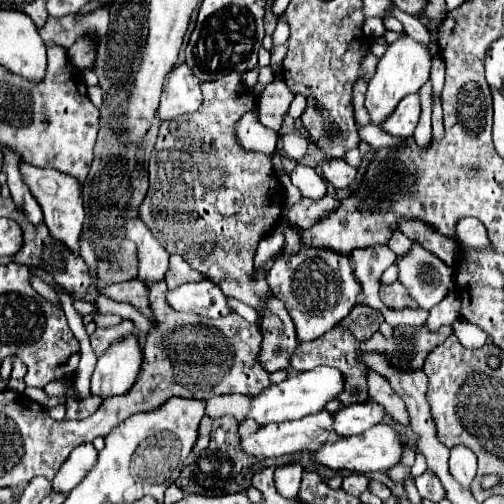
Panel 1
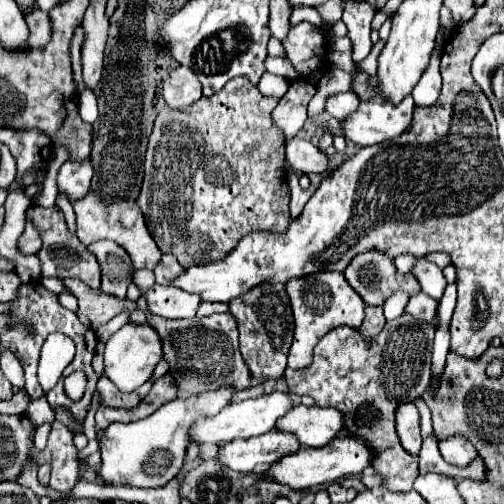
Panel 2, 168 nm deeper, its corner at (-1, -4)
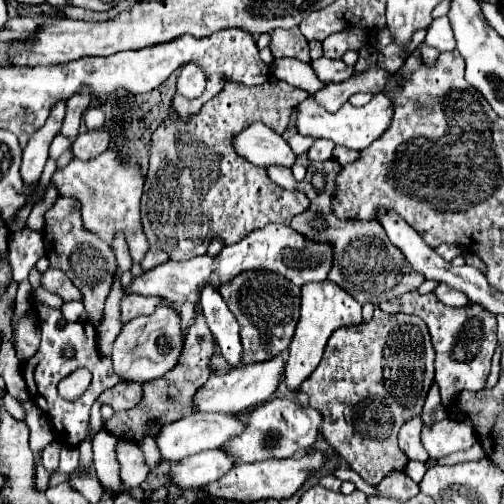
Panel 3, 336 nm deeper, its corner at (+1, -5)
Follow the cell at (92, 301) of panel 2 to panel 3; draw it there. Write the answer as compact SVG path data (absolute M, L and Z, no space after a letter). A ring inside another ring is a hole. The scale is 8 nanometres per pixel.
M48 268L44 274L42 274L42 280L40 280L42 288L58 294L64 302L70 302L70 300L80 300L82 294L78 292L78 288L70 282L70 278L66 278L66 274L62 274L62 270L58 268Z

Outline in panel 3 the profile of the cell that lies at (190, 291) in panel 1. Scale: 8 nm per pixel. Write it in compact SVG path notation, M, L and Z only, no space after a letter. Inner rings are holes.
M126 294L126 298L122 298L122 302L120 302L120 318L122 318L122 324L130 322L130 320L136 318L136 316L148 316L148 314L152 314L154 308L156 308L160 302L176 308L176 304L170 304L170 302L162 300L162 298Z

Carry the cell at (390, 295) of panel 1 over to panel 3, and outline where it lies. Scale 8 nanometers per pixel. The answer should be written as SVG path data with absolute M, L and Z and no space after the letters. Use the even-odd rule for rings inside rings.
M330 158L322 164L310 164L308 166L308 174L302 182L296 182L294 176L292 176L292 170L290 168L284 168L284 166L270 166L268 168L268 176L272 182L276 182L280 188L300 188L308 200L310 200L310 208L304 210L302 214L298 214L294 220L292 220L292 228L296 232L300 232L302 236L308 236L310 240L314 242L326 242L332 246L334 250L334 262L332 262L332 270L328 274L328 280L334 280L338 286L342 286L342 290L346 290L350 296L354 296L360 304L364 302L386 302L390 298L398 298L406 292L412 292L416 290L424 278L410 270L410 264L406 262L404 254L388 242L386 238L386 232L384 228L380 226L380 222L376 220L370 220L370 222L362 222L362 220L340 220L334 210L332 210L332 200L334 200L334 194L336 194L336 176L338 176L338 170L342 170L340 162ZM316 170L324 170L326 172L326 178L328 178L328 184L326 184L326 190L322 194L314 192L314 188L310 186L310 178ZM316 212L322 212L324 218L326 218L326 226L316 232L312 226L310 226L310 220L314 218Z

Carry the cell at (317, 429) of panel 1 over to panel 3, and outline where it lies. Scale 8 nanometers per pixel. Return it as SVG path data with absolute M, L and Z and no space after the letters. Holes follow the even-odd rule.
M216 448L180 460L178 464L170 466L170 472L166 476L174 486L186 490L186 488L198 488L214 482L216 478L226 474L232 466L234 460L226 456L224 450Z

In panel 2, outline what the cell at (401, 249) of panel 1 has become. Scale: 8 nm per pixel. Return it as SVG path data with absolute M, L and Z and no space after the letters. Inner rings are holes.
M416 257L416 265L412 267L410 273L418 279L421 291L424 291L426 295L430 295L434 299L442 297L442 291L446 287L446 279L442 277L440 267L436 267L434 263L426 261L424 257Z

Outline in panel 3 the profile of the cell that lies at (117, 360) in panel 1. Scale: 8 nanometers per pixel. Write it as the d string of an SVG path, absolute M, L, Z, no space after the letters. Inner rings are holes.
M160 304L156 306L154 314L134 318L122 326L122 332L114 342L110 358L114 362L116 374L120 374L126 382L140 384L170 372L178 362L178 354L182 352L182 342L184 342L184 330L180 326L180 314L174 308Z

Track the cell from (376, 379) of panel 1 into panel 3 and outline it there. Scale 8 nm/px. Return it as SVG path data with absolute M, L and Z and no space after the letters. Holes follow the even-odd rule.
M416 416L412 418L410 422L406 422L402 428L400 428L400 448L402 452L410 458L410 460L420 460L420 462L426 462L428 460L428 454L420 442L420 428L422 428L422 418Z

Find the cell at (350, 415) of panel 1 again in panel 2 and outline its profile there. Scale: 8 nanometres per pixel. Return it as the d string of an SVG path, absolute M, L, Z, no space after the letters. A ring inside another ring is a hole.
M296 405L278 421L276 429L294 433L302 445L322 447L344 429L344 415L332 407Z

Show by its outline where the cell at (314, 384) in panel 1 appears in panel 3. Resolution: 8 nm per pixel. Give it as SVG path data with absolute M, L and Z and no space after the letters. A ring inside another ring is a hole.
M196 412L180 418L178 422L162 426L162 430L156 436L156 446L162 454L162 462L180 462L182 458L188 458L192 454L212 450L212 448L222 448L232 436L240 434L242 430L244 430L244 424L238 420L238 416Z

